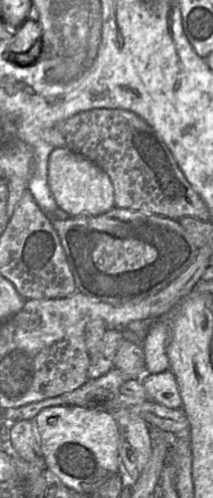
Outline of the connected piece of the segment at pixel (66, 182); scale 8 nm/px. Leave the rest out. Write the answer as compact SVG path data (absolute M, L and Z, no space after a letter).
M67 148L51 152L48 184L58 207L70 217L98 216L115 207L114 187L107 173L95 162Z

